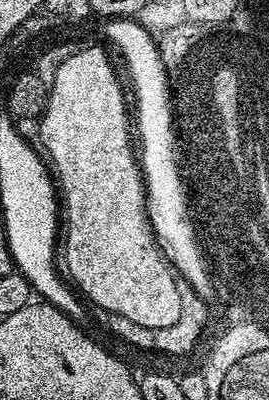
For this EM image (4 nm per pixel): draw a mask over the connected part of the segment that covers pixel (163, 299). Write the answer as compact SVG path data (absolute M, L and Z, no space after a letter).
M87 47L83 51L72 55L61 64L56 71L54 80L50 83L50 94L46 100L46 108L43 110L41 124L43 124L43 137L41 143L45 147L50 147L55 153L55 161L59 161L59 169L63 169L61 176L63 181L67 181L67 198L65 199L65 249L67 245L67 257L65 264L69 271L74 271L75 277L83 281L82 289L87 289L95 301L103 301L107 313L125 315L125 319L133 319L133 323L141 323L141 327L169 327L177 323L181 315L181 295L178 285L174 282L171 274L171 267L167 265L164 257L164 250L156 238L152 229L151 220L148 217L147 194L145 192L144 175L141 172L140 162L137 160L136 150L131 150L133 145L133 133L127 130L127 113L129 117L129 105L123 102L123 89L119 86L119 81L115 78L115 69L111 66L111 61L107 58L107 53L103 49L93 49Z

